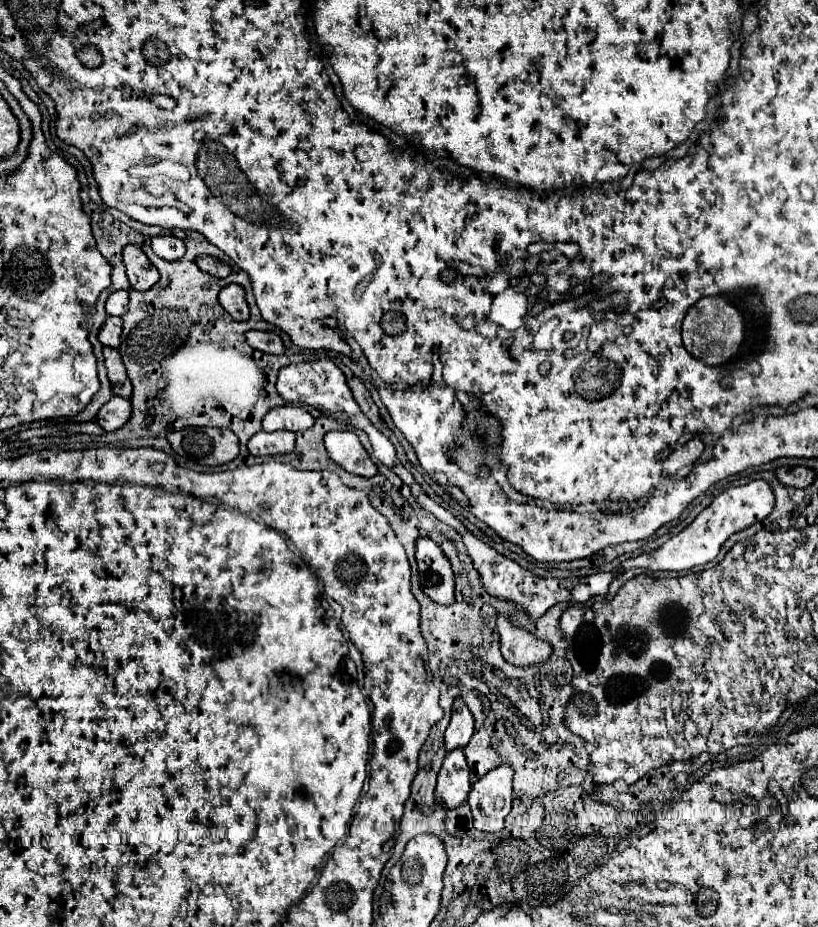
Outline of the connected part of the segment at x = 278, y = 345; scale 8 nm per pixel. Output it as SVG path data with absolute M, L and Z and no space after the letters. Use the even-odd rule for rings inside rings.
M248 330L246 340L252 348L266 352L266 354L284 354L282 338L276 332L262 332L262 330Z

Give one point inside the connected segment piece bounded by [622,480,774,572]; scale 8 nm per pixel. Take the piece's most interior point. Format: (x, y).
(737, 508)

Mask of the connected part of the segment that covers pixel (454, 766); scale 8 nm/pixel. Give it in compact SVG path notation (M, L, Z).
M456 748L446 754L444 764L438 774L438 786L436 786L436 798L438 804L446 808L460 806L470 792L470 780L468 780L468 764L462 748Z

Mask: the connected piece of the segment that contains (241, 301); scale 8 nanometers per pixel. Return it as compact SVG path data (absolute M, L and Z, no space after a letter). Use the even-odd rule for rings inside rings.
M228 284L220 290L218 296L220 304L224 306L226 312L232 314L234 320L248 320L248 304L246 304L246 296L244 296L244 288L238 284Z

